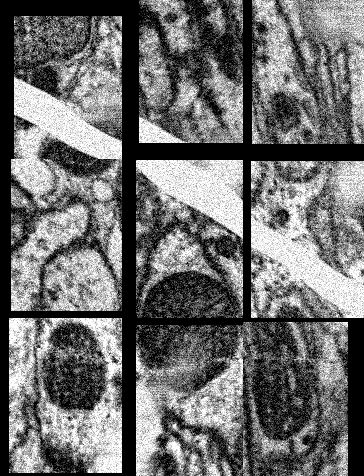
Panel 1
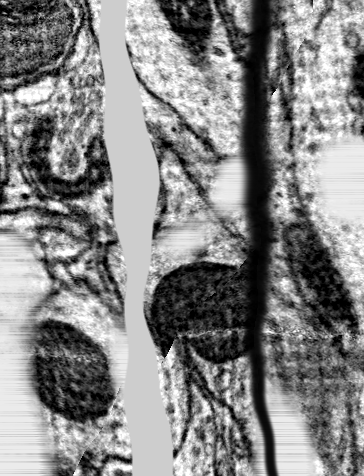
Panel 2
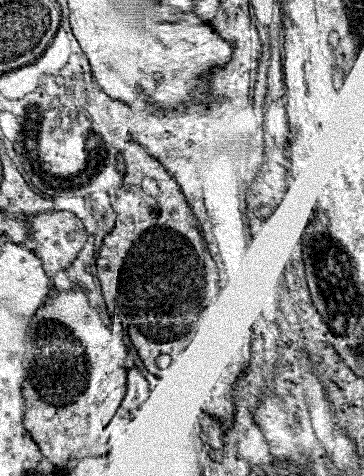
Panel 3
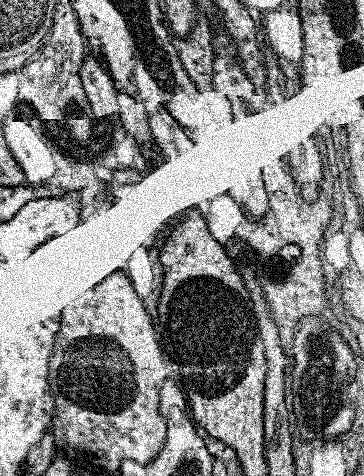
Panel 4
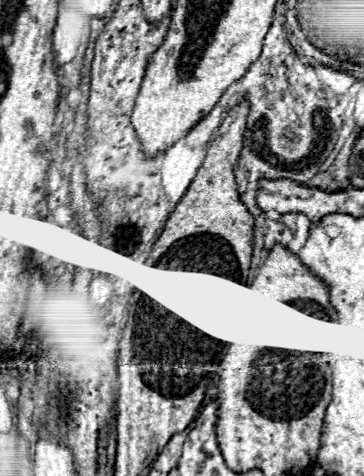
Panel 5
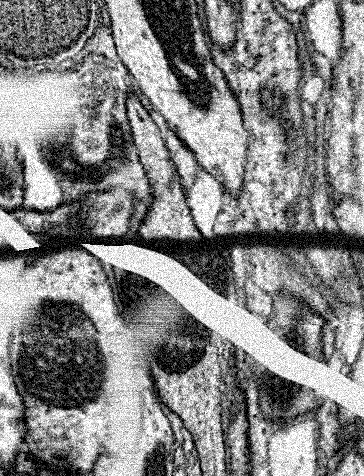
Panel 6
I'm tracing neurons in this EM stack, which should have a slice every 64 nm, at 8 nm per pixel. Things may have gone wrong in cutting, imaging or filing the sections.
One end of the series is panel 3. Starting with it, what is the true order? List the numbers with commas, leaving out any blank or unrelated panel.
3, 2, 5, 6, 4, 1

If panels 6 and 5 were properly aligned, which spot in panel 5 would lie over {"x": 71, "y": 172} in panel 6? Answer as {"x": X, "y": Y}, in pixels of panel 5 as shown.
{"x": 304, "y": 161}

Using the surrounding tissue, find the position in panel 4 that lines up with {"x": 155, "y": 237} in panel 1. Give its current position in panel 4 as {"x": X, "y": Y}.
{"x": 177, "y": 240}

